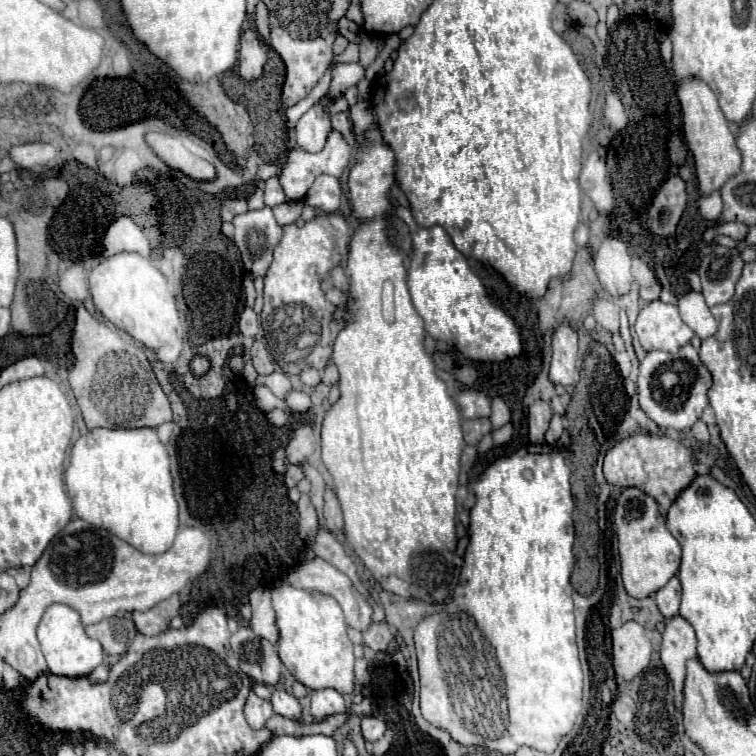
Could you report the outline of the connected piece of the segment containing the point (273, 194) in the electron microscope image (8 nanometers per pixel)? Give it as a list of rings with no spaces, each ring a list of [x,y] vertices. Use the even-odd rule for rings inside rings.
[[[276,176],[268,178],[266,180],[266,188],[264,188],[264,204],[274,208],[274,206],[278,206],[282,202],[286,202],[286,196],[284,196],[284,190],[282,190],[278,178]]]

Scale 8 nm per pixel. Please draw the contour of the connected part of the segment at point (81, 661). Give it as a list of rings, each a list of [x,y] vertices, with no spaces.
[[[54,604],[50,606],[38,626],[38,640],[48,664],[48,670],[58,676],[88,676],[96,666],[104,662],[104,650],[98,640],[92,640],[84,632],[84,624],[78,618],[78,612],[72,610],[70,606],[64,604]]]

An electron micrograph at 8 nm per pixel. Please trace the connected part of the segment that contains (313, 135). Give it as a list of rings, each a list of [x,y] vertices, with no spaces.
[[[328,98],[316,102],[296,124],[298,146],[304,152],[320,152],[326,144],[326,134],[330,132],[330,116],[324,112],[324,104],[330,104]]]

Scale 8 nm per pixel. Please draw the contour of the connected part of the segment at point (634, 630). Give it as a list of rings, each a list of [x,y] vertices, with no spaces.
[[[624,622],[612,632],[612,662],[616,676],[632,680],[648,664],[652,656],[652,644],[638,622]]]

